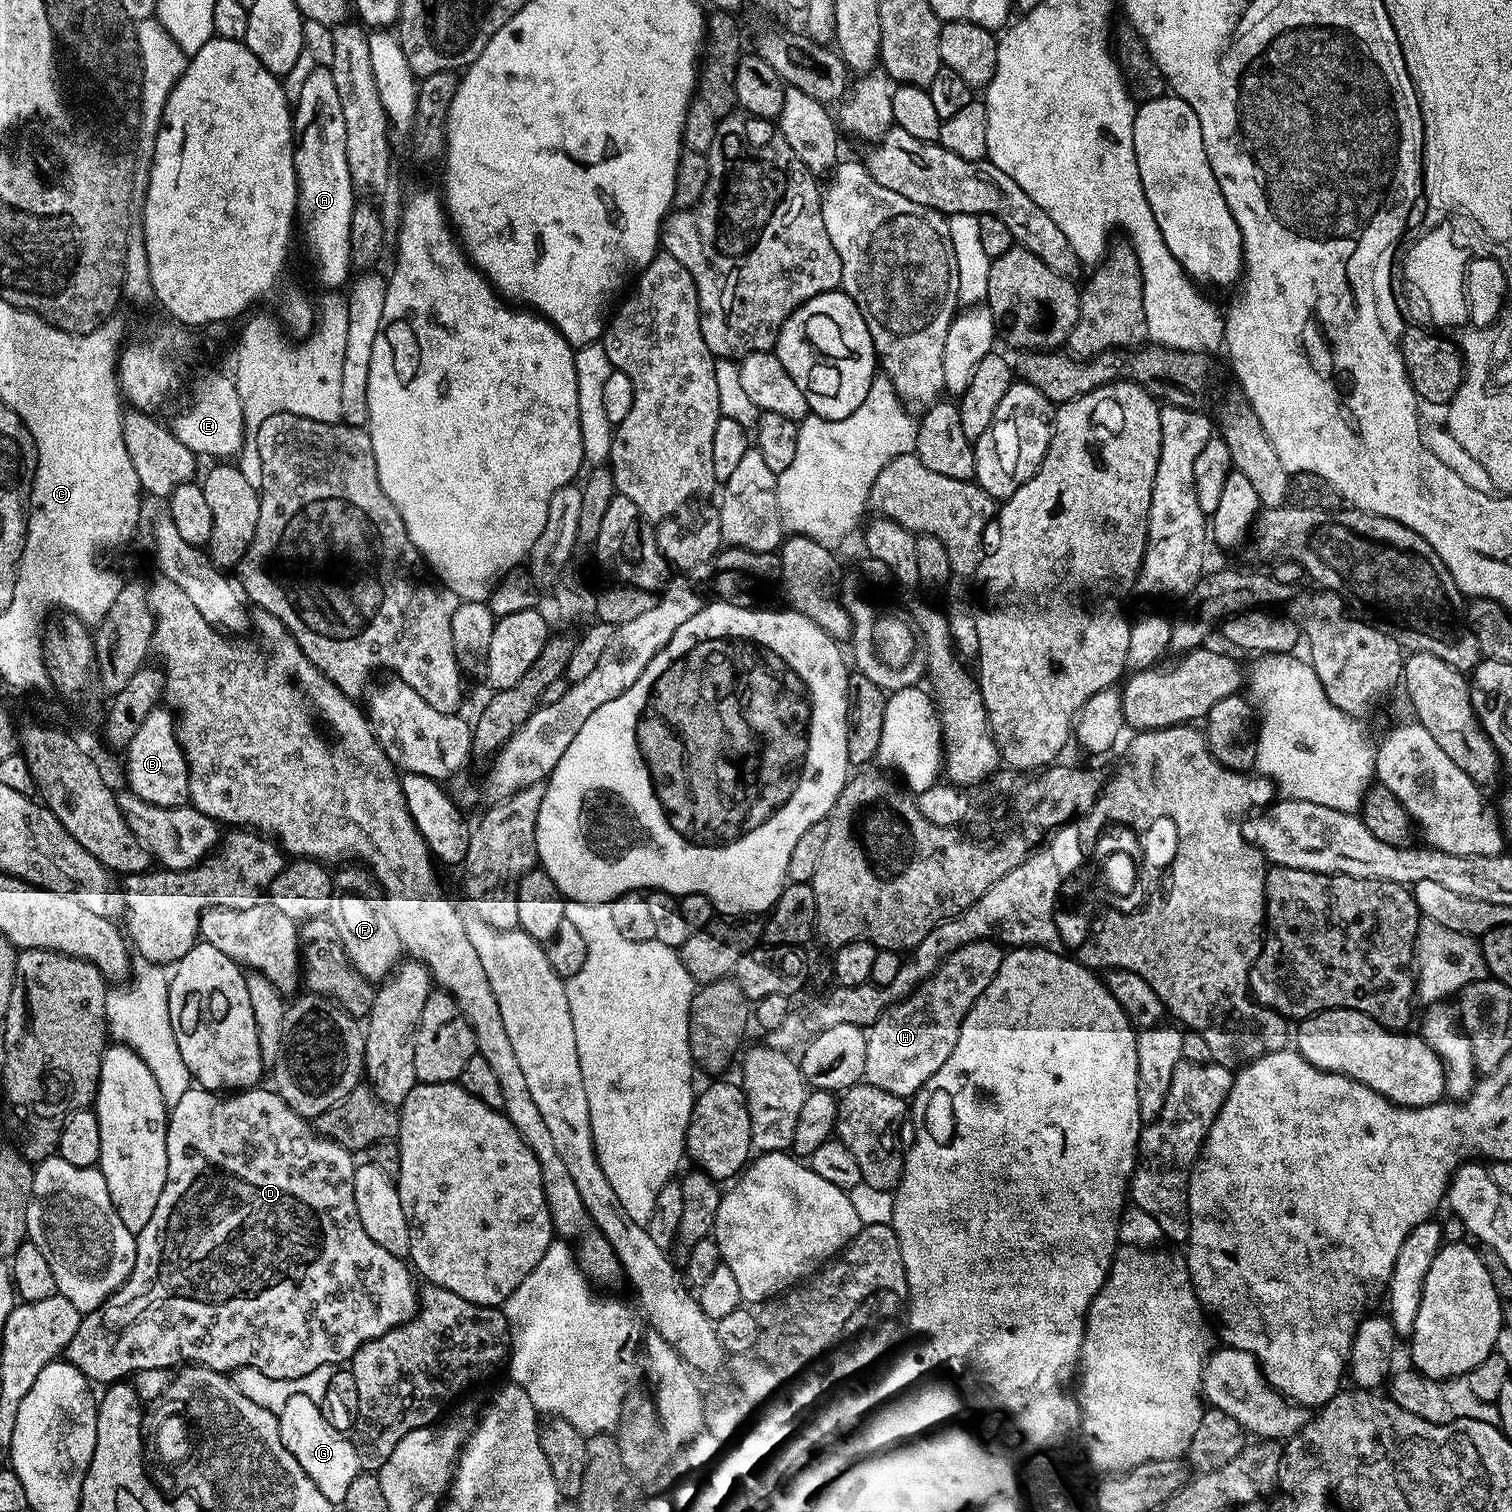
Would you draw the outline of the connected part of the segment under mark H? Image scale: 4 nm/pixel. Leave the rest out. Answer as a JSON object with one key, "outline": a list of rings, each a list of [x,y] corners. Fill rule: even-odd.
{"outline":[[[991,939],[974,940],[953,949],[927,980],[921,981],[908,996],[897,1000],[874,1023],[867,1025],[864,1080],[895,1096],[915,1096],[917,1090],[926,1082],[926,1078],[930,1078],[930,1074],[934,1074],[934,1070],[938,1070],[938,1066],[942,1066],[946,1058],[950,1058],[966,1014],[998,974],[1005,955],[1005,949]]]}

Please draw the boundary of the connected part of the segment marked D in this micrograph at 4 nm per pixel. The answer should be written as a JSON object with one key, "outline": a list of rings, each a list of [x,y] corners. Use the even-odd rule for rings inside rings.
{"outline":[[[193,1086],[186,1090],[186,1094],[182,1094],[182,1098],[178,1098],[176,1104],[171,1105],[168,1113],[168,1129],[166,1130],[166,1162],[168,1163],[166,1166],[166,1186],[162,1186],[162,1194],[158,1198],[158,1206],[154,1206],[154,1214],[150,1214],[150,1222],[146,1222],[146,1226],[142,1226],[138,1230],[134,1268],[130,1270],[130,1274],[124,1284],[117,1289],[113,1296],[108,1297],[93,1312],[87,1313],[81,1319],[78,1326],[78,1334],[74,1334],[74,1338],[70,1338],[66,1349],[68,1363],[72,1367],[77,1368],[80,1374],[93,1385],[100,1384],[99,1386],[107,1386],[113,1382],[123,1381],[129,1374],[134,1374],[138,1370],[150,1370],[151,1368],[171,1369],[173,1367],[172,1364],[177,1363],[176,1365],[179,1365],[181,1362],[202,1364],[205,1368],[212,1368],[215,1372],[225,1374],[231,1373],[238,1368],[251,1366],[262,1370],[262,1374],[266,1374],[270,1378],[282,1378],[283,1380],[296,1382],[300,1376],[306,1375],[308,1371],[314,1370],[315,1367],[324,1368],[325,1366],[330,1366],[328,1364],[340,1366],[345,1362],[351,1361],[352,1355],[360,1349],[361,1344],[365,1340],[373,1340],[416,1315],[418,1284],[412,1281],[412,1276],[414,1277],[413,1269],[401,1257],[390,1254],[390,1250],[386,1250],[386,1246],[378,1246],[378,1242],[374,1242],[374,1238],[370,1238],[370,1234],[366,1234],[366,1230],[362,1226],[362,1218],[358,1218],[358,1206],[354,1202],[354,1174],[356,1173],[357,1161],[354,1159],[353,1153],[349,1152],[347,1148],[342,1147],[338,1142],[331,1140],[328,1136],[321,1135],[305,1117],[299,1116],[271,1087],[264,1087],[253,1086],[237,1091],[235,1094],[221,1094],[216,1090]]]}

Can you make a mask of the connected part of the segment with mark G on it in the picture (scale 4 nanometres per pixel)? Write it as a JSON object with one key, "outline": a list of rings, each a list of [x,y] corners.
{"outline":[[[294,1390],[286,1398],[286,1404],[278,1413],[278,1419],[282,1446],[286,1446],[286,1450],[294,1454],[298,1466],[306,1470],[310,1482],[314,1482],[314,1486],[322,1490],[329,1502],[337,1506],[343,1505],[346,1486],[350,1486],[350,1482],[362,1470],[360,1456],[356,1453],[357,1445],[351,1439],[348,1441],[349,1437],[345,1433],[326,1422],[319,1403],[312,1401],[305,1391]]]}

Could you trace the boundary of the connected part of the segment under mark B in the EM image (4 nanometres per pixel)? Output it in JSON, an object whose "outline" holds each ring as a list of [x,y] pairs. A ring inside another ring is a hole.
{"outline":[[[158,706],[146,714],[146,722],[142,722],[138,734],[130,738],[126,749],[128,755],[128,784],[135,796],[142,798],[147,804],[179,808],[189,803],[188,762],[176,737],[174,716],[167,707]]]}

